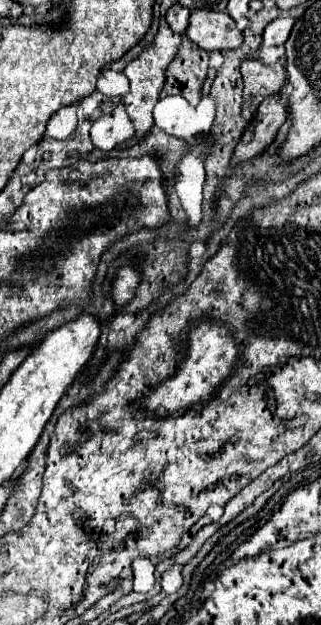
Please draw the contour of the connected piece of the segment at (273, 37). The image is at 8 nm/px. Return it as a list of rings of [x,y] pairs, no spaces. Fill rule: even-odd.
[[[277,18],[277,20],[269,22],[265,26],[265,32],[263,32],[263,46],[285,44],[285,40],[289,38],[289,32],[291,32],[293,24],[295,24],[293,18]]]

